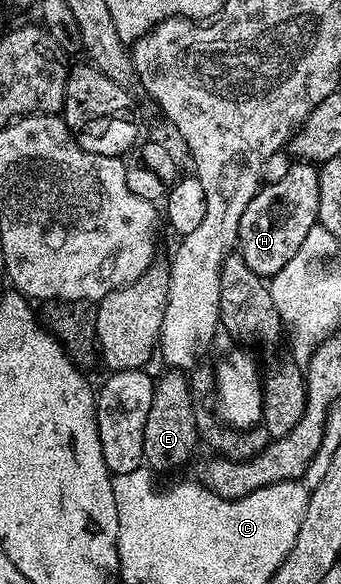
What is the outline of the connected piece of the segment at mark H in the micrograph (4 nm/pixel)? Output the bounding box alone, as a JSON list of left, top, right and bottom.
[238,161,320,280]

